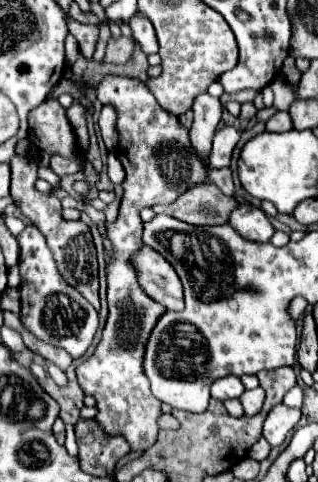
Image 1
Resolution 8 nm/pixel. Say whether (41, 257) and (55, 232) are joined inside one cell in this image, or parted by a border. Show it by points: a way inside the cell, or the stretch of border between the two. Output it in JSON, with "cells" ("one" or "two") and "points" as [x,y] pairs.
{"cells":"two","points":[[30,223],[36,226],[45,237],[47,246],[52,252],[61,276],[70,285],[73,285],[98,311]]}

